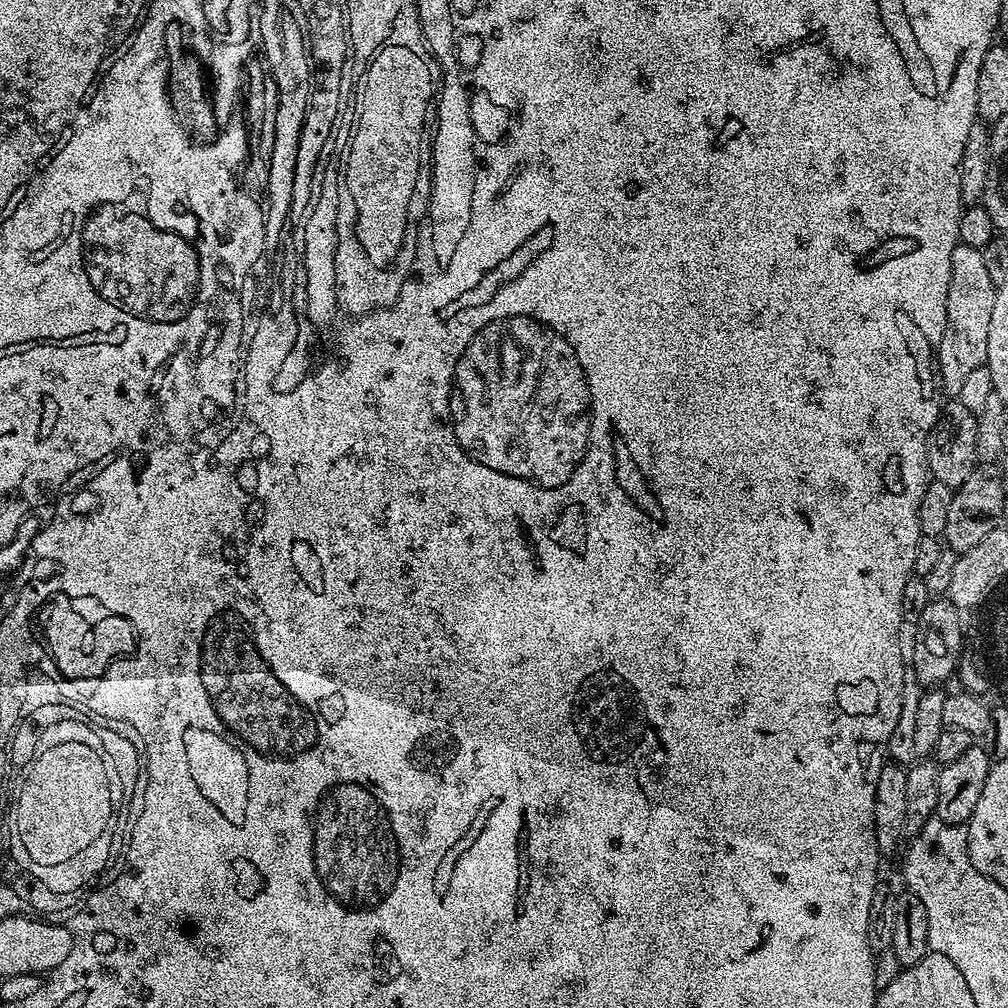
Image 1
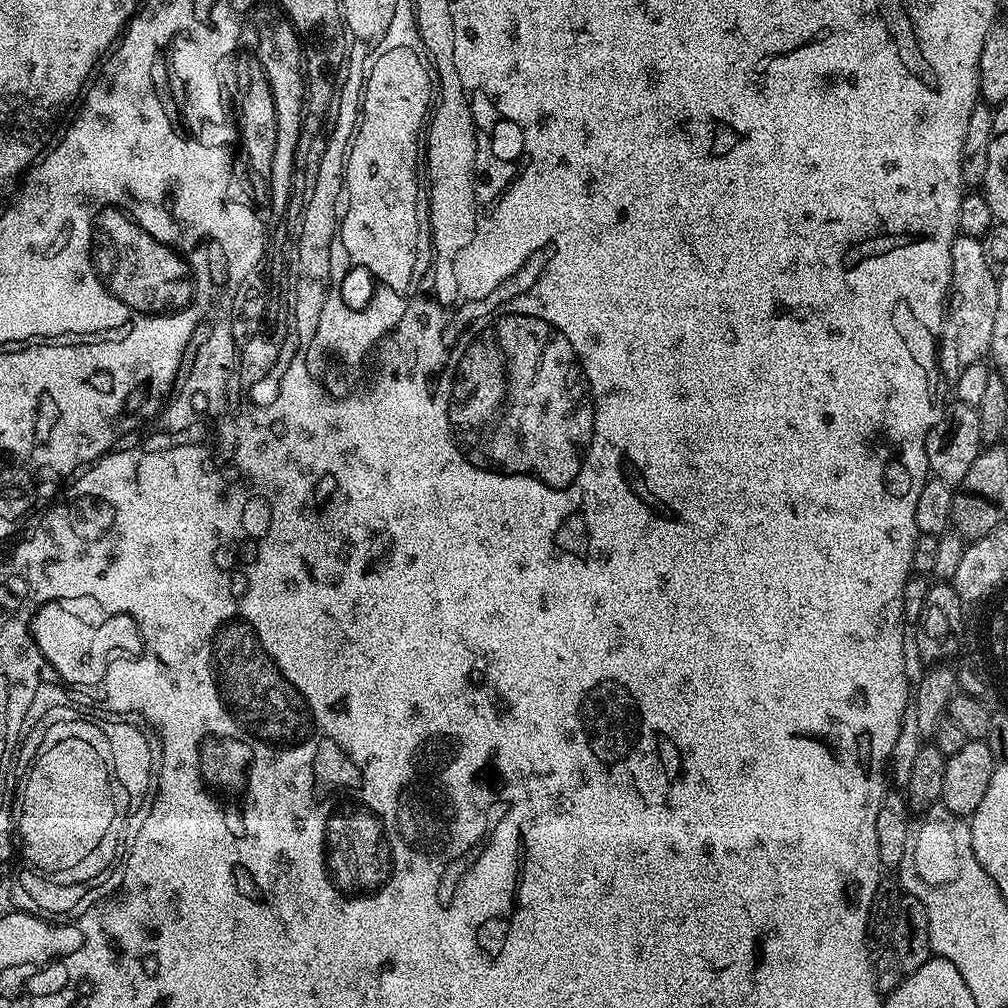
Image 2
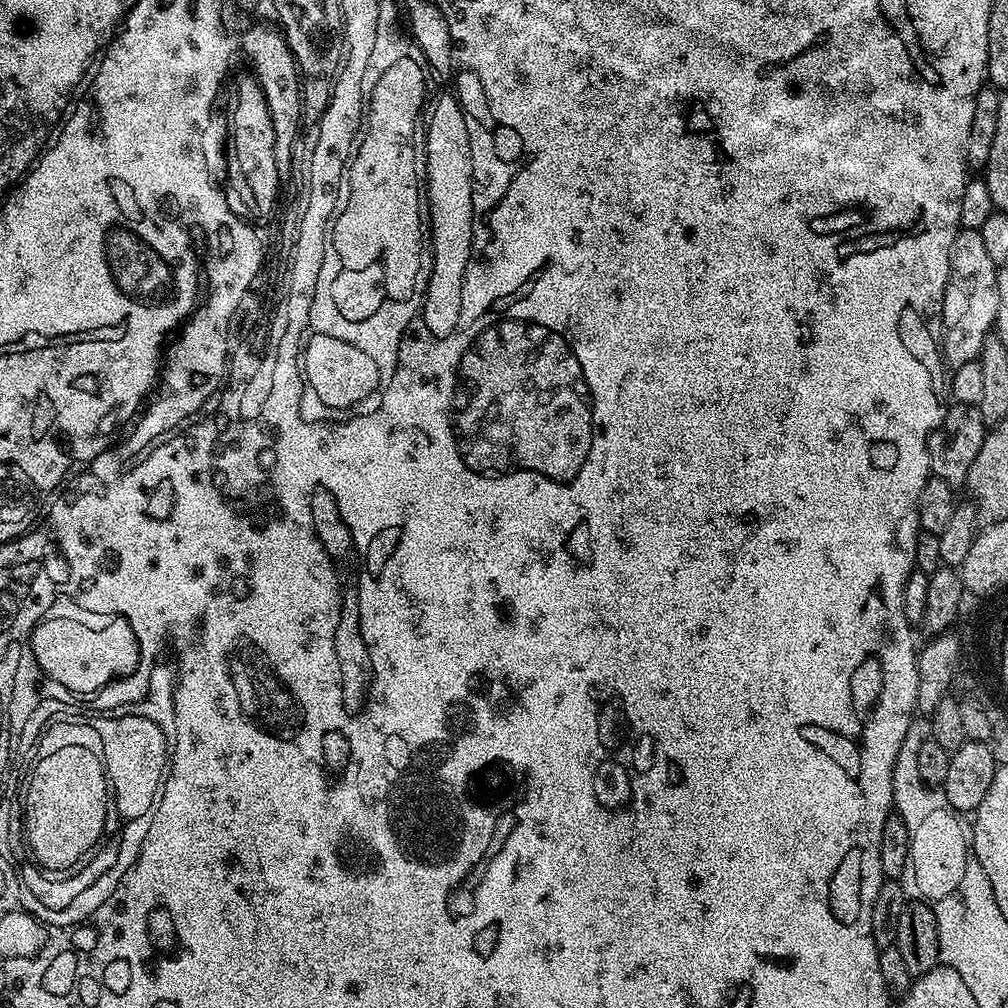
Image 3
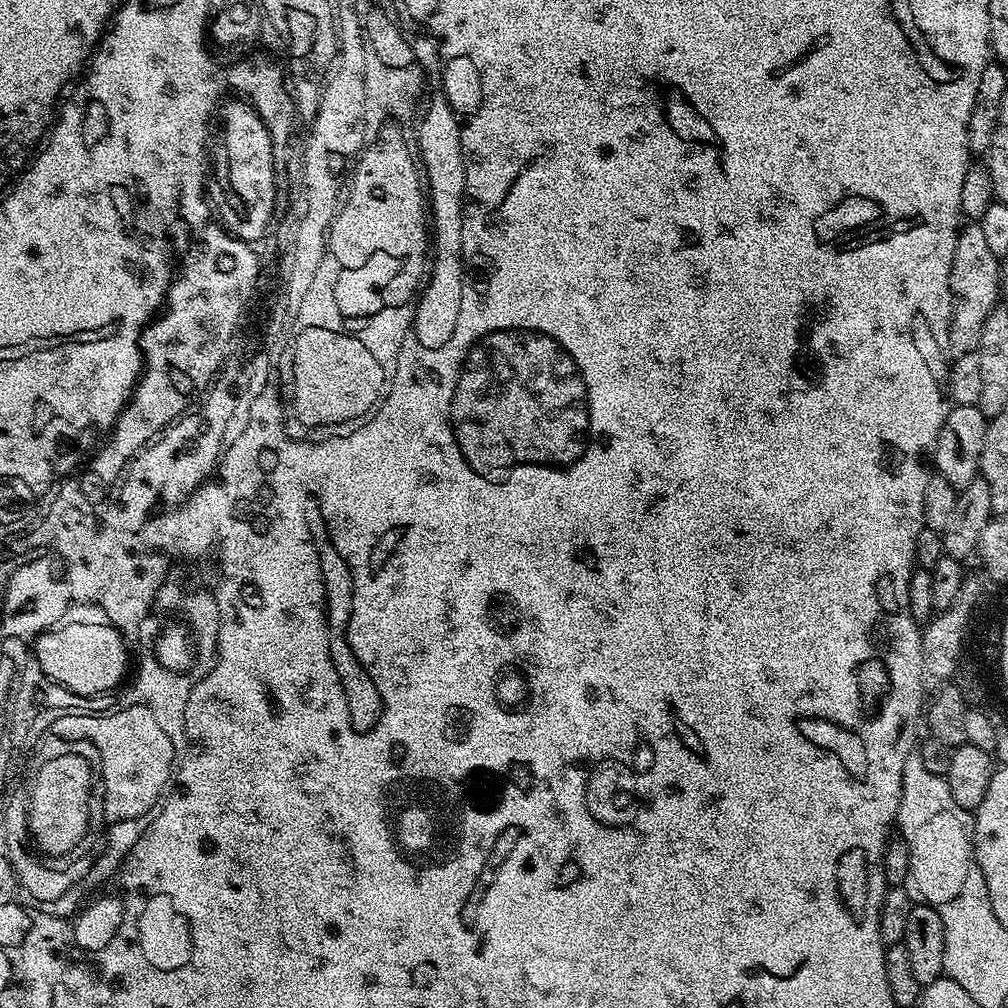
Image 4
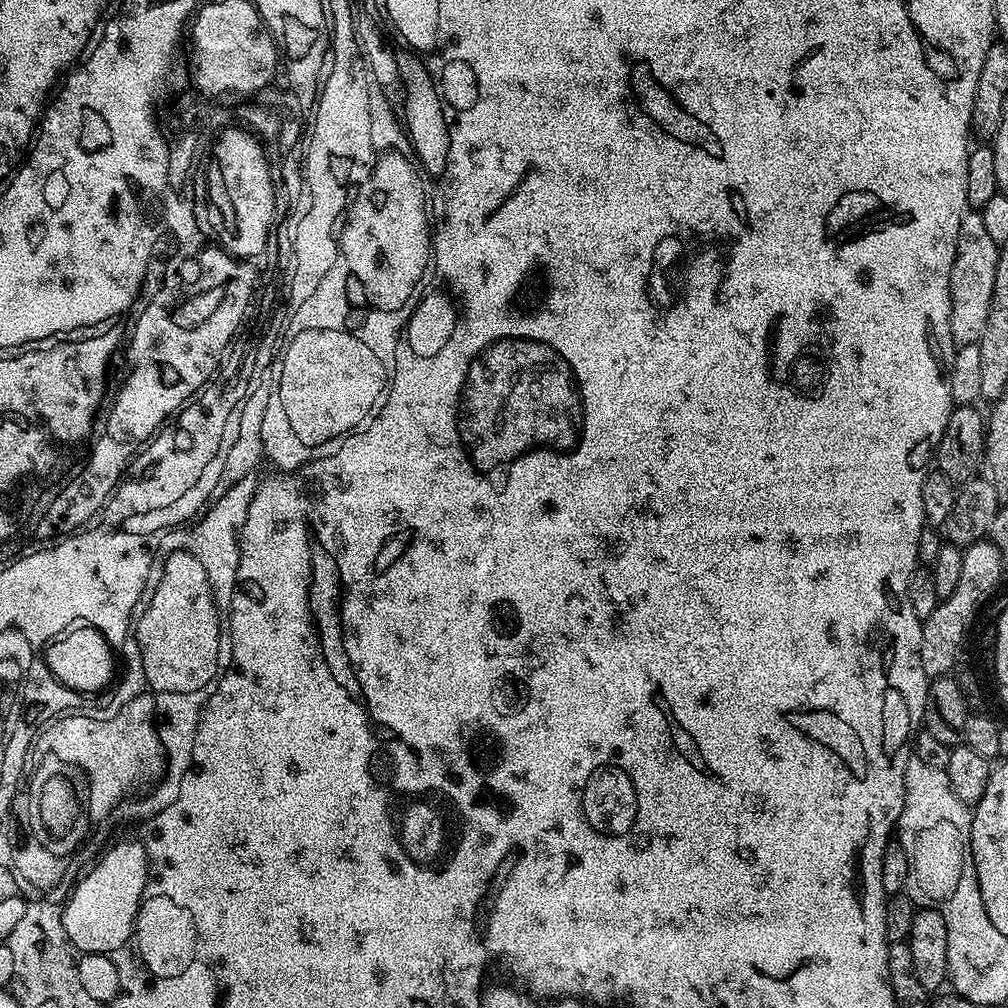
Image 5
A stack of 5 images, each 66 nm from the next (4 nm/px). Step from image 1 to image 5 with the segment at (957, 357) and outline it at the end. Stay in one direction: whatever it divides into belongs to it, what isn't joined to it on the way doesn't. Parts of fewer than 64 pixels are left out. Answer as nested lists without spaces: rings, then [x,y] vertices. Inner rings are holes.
[[[969,210],[960,218],[958,242],[954,254],[954,266],[950,274],[950,334],[953,345],[979,344],[982,330],[986,330],[986,318],[990,314],[990,302],[994,294],[994,274],[998,266],[1000,248],[990,238],[979,211]]]

